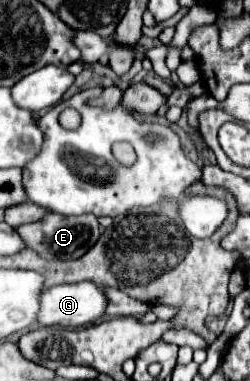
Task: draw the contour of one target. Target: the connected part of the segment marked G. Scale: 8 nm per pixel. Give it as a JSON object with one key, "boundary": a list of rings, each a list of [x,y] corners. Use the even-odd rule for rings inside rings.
{"boundary":[[[80,281],[80,283],[70,283],[70,285],[56,285],[56,287],[48,287],[44,289],[44,293],[40,293],[40,317],[38,317],[38,325],[44,327],[68,327],[68,329],[76,329],[76,327],[86,327],[96,323],[96,319],[104,317],[108,299],[104,295],[104,291],[92,283],[92,281]]]}

